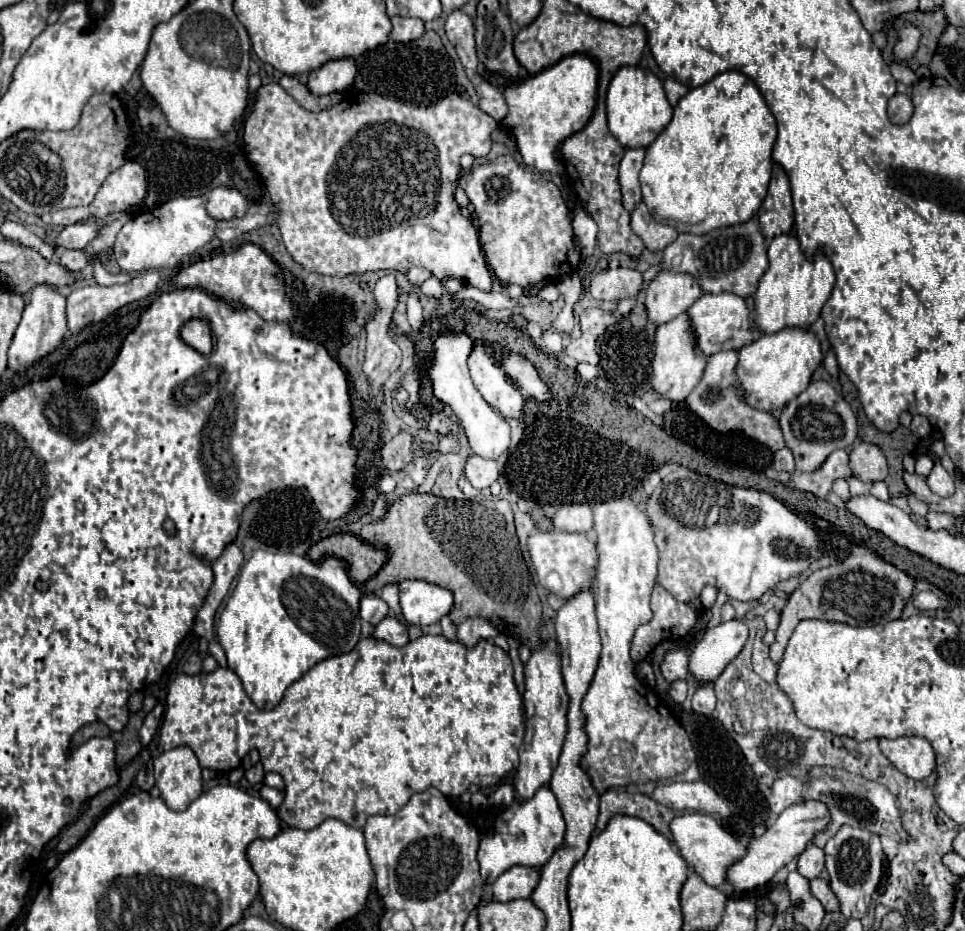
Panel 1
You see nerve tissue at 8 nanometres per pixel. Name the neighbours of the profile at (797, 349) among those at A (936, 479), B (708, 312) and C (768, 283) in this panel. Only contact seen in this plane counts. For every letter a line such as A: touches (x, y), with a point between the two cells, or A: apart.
A: apart
B: touches (747, 343)
C: touches (782, 329)

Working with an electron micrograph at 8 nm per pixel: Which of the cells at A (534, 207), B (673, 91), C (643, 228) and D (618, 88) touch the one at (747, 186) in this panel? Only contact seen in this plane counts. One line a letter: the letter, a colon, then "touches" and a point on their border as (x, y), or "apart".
A: apart
B: touches (682, 97)
C: touches (658, 220)
D: touches (662, 130)

